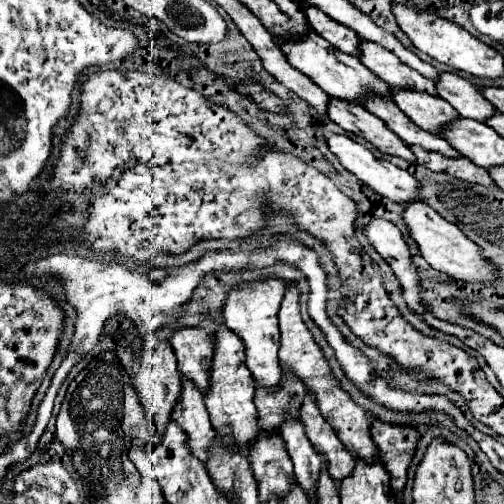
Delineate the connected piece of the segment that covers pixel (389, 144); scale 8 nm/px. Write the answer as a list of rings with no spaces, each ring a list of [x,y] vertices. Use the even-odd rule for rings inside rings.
[[[332,98],[332,104],[328,108],[328,118],[334,120],[338,126],[342,126],[346,132],[352,132],[368,140],[382,154],[400,156],[404,160],[416,162],[416,156],[412,154],[410,146],[404,144],[378,116],[372,116],[372,112],[368,112],[364,106]]]

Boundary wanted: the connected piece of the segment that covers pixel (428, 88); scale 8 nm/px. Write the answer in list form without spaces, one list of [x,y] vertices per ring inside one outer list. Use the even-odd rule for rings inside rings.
[[[362,40],[360,48],[362,48],[360,54],[362,64],[372,72],[376,72],[376,76],[386,80],[390,88],[408,88],[436,96],[436,82],[402,64],[390,50],[366,40]]]

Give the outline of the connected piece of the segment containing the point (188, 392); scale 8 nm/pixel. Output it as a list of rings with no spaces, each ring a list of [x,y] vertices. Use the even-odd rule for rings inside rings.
[[[182,376],[182,392],[180,392],[180,404],[172,410],[172,418],[180,424],[180,428],[188,434],[188,444],[192,452],[206,462],[208,458],[208,446],[212,438],[216,436],[208,412],[204,408],[204,400],[200,396],[202,392],[190,384],[190,380],[184,380]]]

